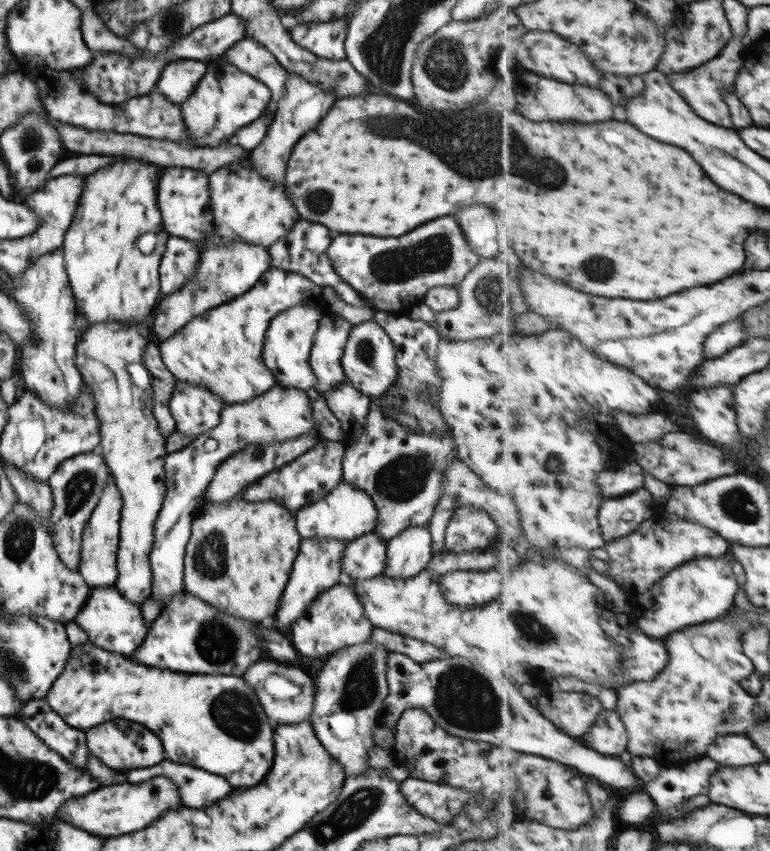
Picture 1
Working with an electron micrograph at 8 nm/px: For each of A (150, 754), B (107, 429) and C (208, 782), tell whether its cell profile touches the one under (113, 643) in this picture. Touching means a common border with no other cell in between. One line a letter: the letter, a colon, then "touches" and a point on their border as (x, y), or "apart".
A: apart
B: touches (123, 597)
C: apart

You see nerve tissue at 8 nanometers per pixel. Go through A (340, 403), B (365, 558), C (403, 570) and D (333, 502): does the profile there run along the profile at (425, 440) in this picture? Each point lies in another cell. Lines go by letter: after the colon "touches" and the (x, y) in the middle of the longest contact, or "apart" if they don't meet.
A: touches (364, 422)
B: touches (379, 537)
C: touches (404, 529)
D: touches (368, 497)

